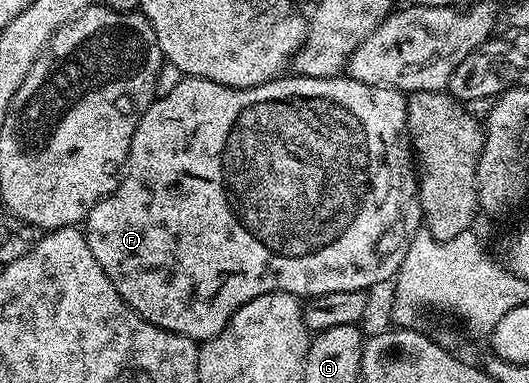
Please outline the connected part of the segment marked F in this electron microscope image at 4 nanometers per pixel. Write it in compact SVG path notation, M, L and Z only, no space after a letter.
M293 74L291 76L292 79L288 78L271 79L269 83L263 83L257 87L227 87L226 85L218 85L214 81L185 77L172 92L153 99L151 105L146 109L142 121L138 121L138 129L134 129L128 162L123 168L122 178L117 182L116 188L105 199L99 199L94 205L94 209L90 209L87 219L82 224L82 230L86 241L90 245L90 253L94 253L95 259L98 260L98 265L102 265L102 273L106 273L106 277L110 277L110 282L114 284L114 289L118 289L122 301L126 301L126 305L130 305L130 309L137 311L146 321L150 321L167 331L173 331L179 335L203 341L205 339L213 339L228 324L229 317L238 309L242 309L242 305L246 305L246 301L254 301L254 297L262 297L266 293L285 291L297 297L311 297L313 295L321 295L322 293L368 291L373 289L372 287L378 286L379 283L386 282L387 279L388 282L395 280L402 261L408 252L408 242L422 227L420 188L416 186L416 168L408 138L405 92L386 89L378 85L366 85L362 81L354 81L347 77L315 79L314 77Z

